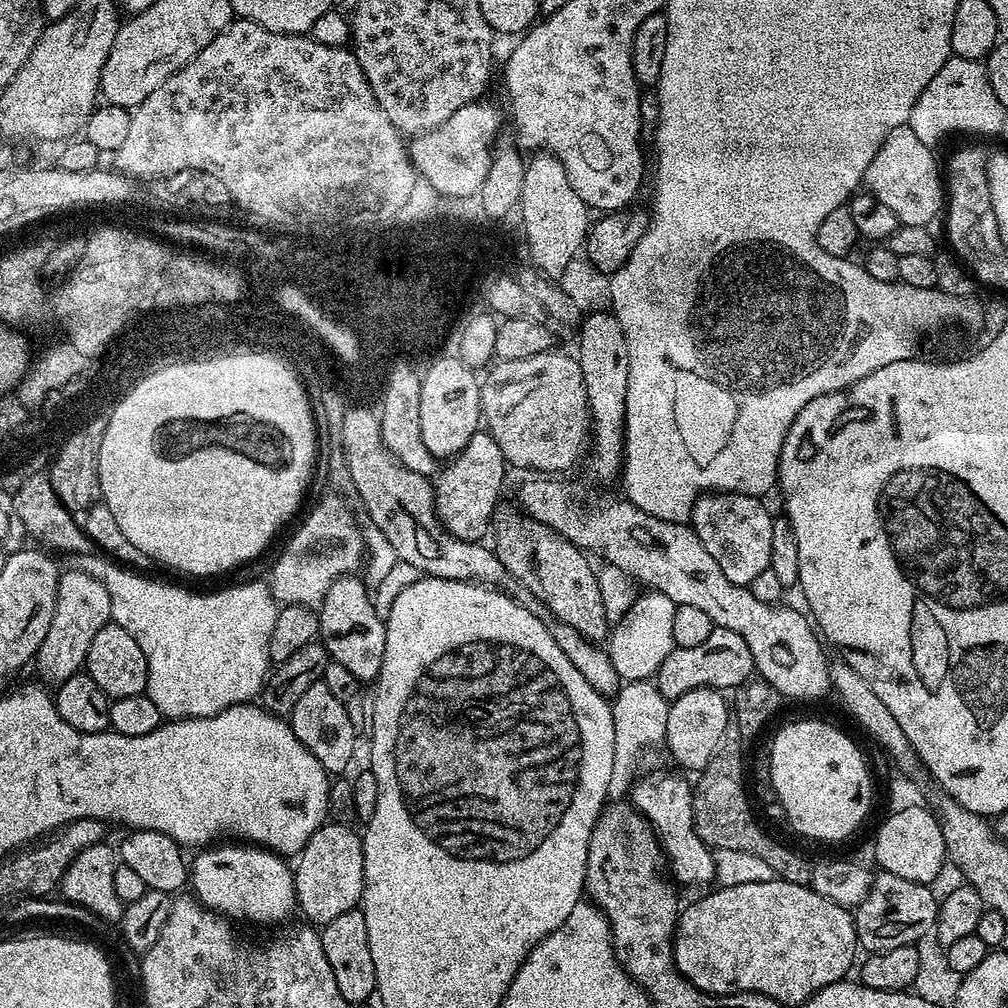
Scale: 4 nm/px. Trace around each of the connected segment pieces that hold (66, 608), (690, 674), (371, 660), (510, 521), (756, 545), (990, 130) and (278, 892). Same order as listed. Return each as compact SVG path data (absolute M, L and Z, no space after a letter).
M67 570L61 573L54 616L34 661L34 668L39 674L56 686L83 667L94 634L111 621L112 615L110 598L104 584L81 570Z
M716 628L710 638L706 638L706 642L701 642L699 646L673 647L666 662L662 662L662 666L657 670L654 681L665 699L671 702L682 694L699 688L739 689L748 684L753 672L752 655L750 646L746 646L746 638L742 638L742 634L734 630Z
M356 574L339 576L326 590L324 603L319 605L320 636L329 657L335 663L346 666L361 682L375 681L382 670L382 658L386 646L386 621L375 613L370 588Z
M499 507L490 528L496 557L525 591L546 605L555 619L566 622L587 640L604 642L610 636L610 623L604 616L602 591L597 569L587 555L562 534L538 522L521 509Z
M713 490L697 496L692 507L690 527L714 557L714 562L722 566L722 574L735 584L747 586L762 570L769 568L774 516L768 513L764 502L759 496Z
M952 56L942 70L930 78L930 86L922 90L918 102L914 102L907 127L912 128L922 142L936 146L943 136L951 132L977 132L980 136L992 136L1003 126L1004 116L1006 109L998 98L994 98L994 90L990 90L987 67L978 60Z
M225 844L228 844L225 848L209 847L201 851L204 853L196 861L191 861L190 888L193 888L195 899L225 917L237 916L240 920L254 920L258 924L276 924L297 911L296 881L285 857L259 846Z

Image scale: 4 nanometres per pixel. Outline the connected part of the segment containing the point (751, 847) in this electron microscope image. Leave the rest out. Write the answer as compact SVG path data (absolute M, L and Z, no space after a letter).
M729 723L718 742L718 749L698 774L693 789L692 808L695 811L695 830L704 844L714 850L736 850L755 854L768 862L774 874L796 885L809 885L812 871L805 861L790 847L772 838L759 824L746 794L744 776L744 745L737 723Z

